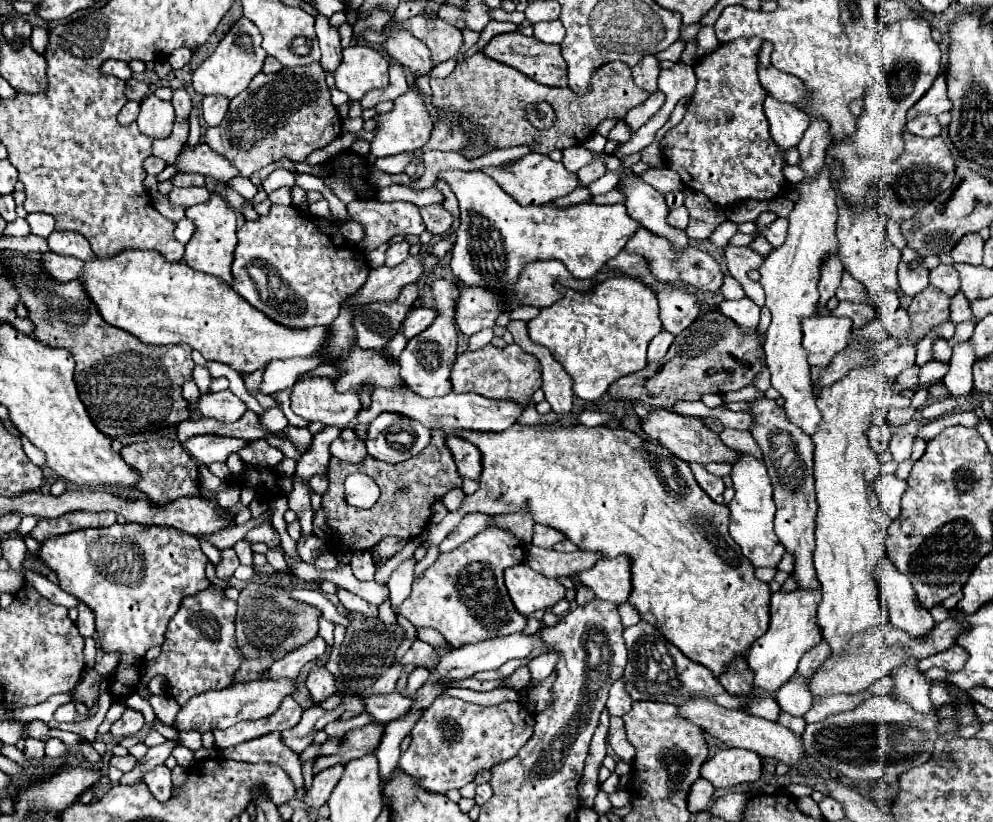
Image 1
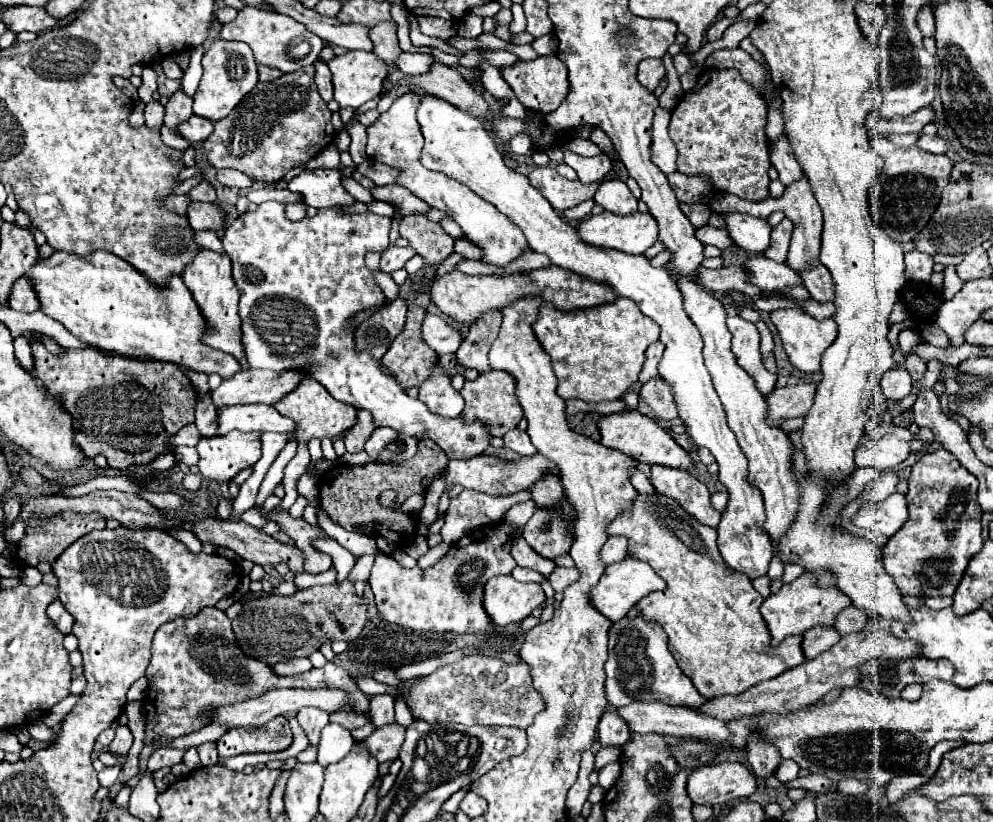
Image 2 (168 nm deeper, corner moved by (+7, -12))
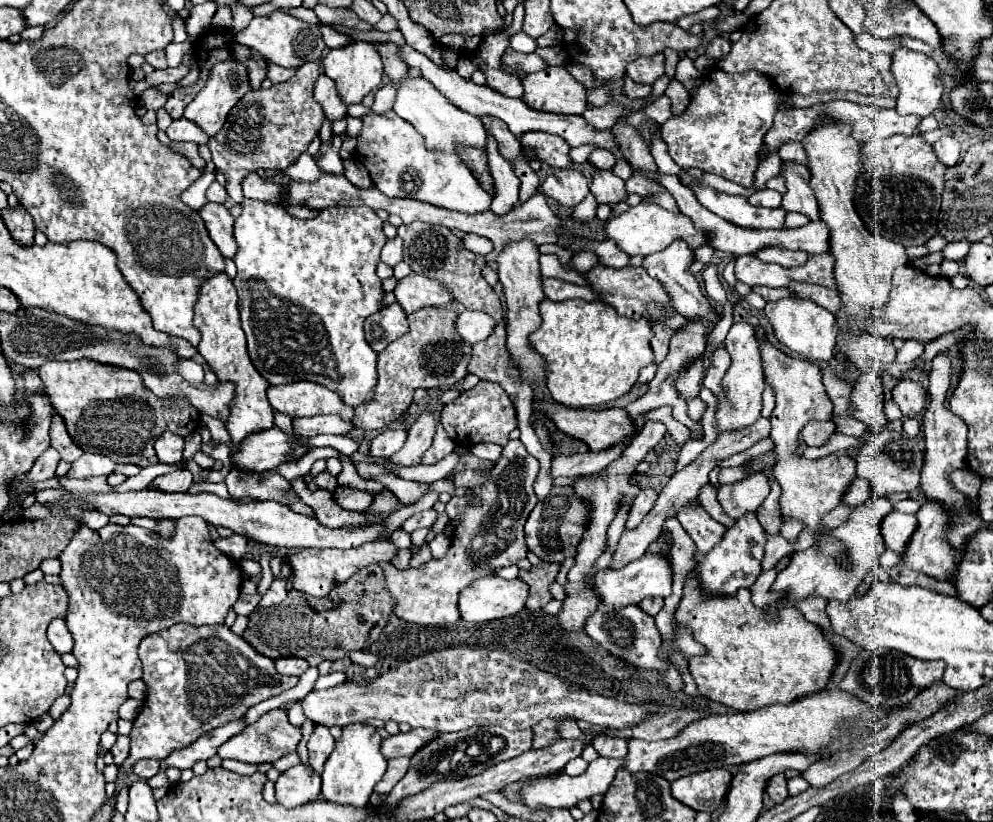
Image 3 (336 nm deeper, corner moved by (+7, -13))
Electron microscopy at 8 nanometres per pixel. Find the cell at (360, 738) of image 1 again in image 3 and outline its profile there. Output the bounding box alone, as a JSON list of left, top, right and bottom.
[381,728,433,760]

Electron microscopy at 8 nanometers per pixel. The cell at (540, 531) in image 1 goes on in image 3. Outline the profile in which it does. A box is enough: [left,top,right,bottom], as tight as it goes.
[525,486,585,562]

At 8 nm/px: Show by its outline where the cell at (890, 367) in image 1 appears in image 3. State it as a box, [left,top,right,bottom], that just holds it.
[891,380,927,418]

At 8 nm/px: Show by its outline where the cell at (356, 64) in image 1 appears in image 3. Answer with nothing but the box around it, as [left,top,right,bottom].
[323,42,385,106]

